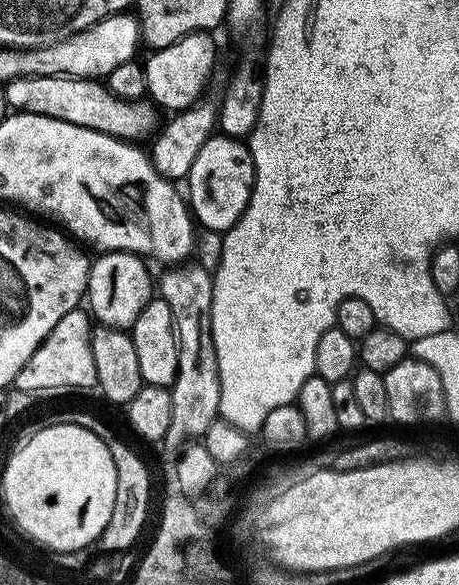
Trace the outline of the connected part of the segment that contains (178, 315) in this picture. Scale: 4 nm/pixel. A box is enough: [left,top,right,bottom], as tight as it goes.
[157,262,219,452]

